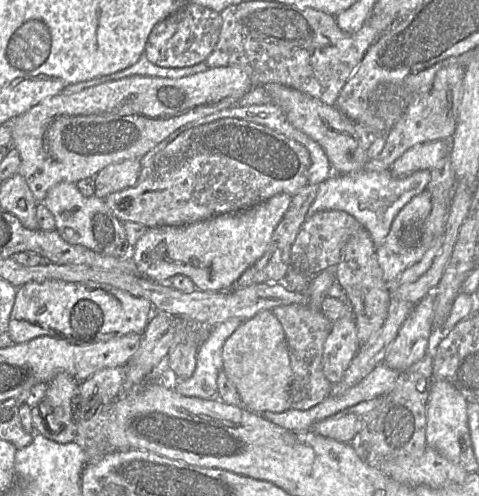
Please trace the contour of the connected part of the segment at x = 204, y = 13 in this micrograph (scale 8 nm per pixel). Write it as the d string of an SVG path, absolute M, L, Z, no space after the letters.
M187 4L153 27L146 42L145 55L151 63L166 68L183 68L204 62L219 40L221 24L219 12L198 4Z

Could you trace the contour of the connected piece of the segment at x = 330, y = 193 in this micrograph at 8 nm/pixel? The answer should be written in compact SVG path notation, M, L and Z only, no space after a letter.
M390 169L351 174L332 173L318 185L317 194L306 213L306 218L320 211L339 210L354 217L372 237L375 247L381 245L399 211L416 195L422 193L432 178L430 170L419 170L397 177Z

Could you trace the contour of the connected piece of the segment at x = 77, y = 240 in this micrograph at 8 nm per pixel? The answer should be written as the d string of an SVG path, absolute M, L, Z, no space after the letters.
M61 182L49 189L44 204L54 216L55 230L67 243L81 245L99 254L115 258L129 256L130 246L124 223L114 216L104 199L94 195L85 197L76 184Z

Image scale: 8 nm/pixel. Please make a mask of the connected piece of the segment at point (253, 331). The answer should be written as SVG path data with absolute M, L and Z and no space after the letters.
M265 310L244 320L227 338L222 347L222 370L236 388L242 405L255 413L283 412L290 408L292 370L288 346L282 325L272 311Z

